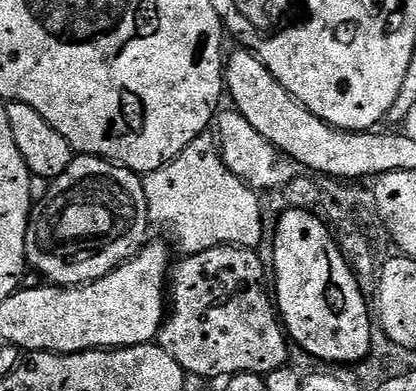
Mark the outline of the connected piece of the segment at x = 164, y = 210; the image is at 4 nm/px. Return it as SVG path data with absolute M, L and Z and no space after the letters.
M213 135L197 136L174 160L169 160L163 168L145 173L142 181L144 194L148 202L151 221L162 228L167 228L175 236L173 247L191 256L204 250L219 248L222 244L232 244L236 248L257 249L262 240L262 204L258 201L259 193L249 188L243 180L236 178L232 170L222 160L221 152L216 150Z

